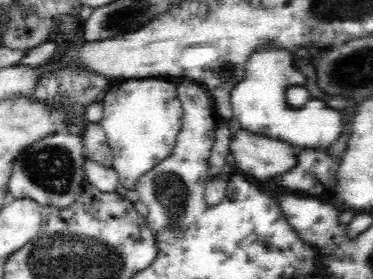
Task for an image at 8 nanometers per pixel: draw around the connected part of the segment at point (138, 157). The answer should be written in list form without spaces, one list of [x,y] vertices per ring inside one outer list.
[[[156,76],[152,78],[121,80],[104,92],[103,96],[103,117],[101,125],[105,130],[108,144],[113,148],[113,169],[118,173],[119,182],[127,190],[135,187],[135,182],[158,166],[160,162],[171,156],[177,141],[179,130],[183,123],[183,108],[178,94],[176,94],[177,80],[168,76]]]

